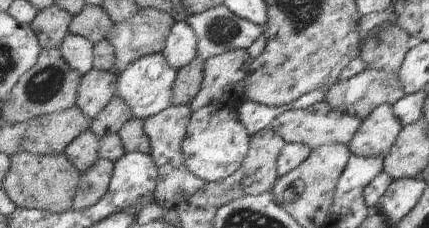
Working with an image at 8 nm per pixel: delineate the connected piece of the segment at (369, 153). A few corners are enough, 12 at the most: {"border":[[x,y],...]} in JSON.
{"border":[[390,104],[377,107],[349,143],[352,154],[385,158],[404,129]]}

